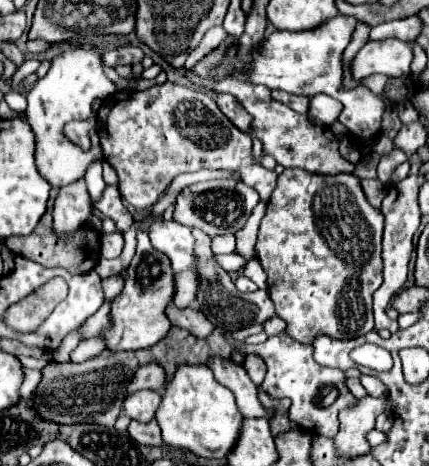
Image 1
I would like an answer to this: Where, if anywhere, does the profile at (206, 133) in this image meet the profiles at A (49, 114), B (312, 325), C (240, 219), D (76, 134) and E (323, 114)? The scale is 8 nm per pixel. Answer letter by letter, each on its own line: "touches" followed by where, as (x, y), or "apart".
A: touches (101, 152)
B: touches (274, 189)
C: touches (250, 187)
D: touches (98, 119)
E: apart

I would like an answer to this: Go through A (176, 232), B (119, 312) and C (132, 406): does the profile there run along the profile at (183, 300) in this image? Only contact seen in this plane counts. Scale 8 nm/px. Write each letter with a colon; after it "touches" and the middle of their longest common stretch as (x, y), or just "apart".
A: touches (185, 270)
B: touches (174, 288)
C: apart

